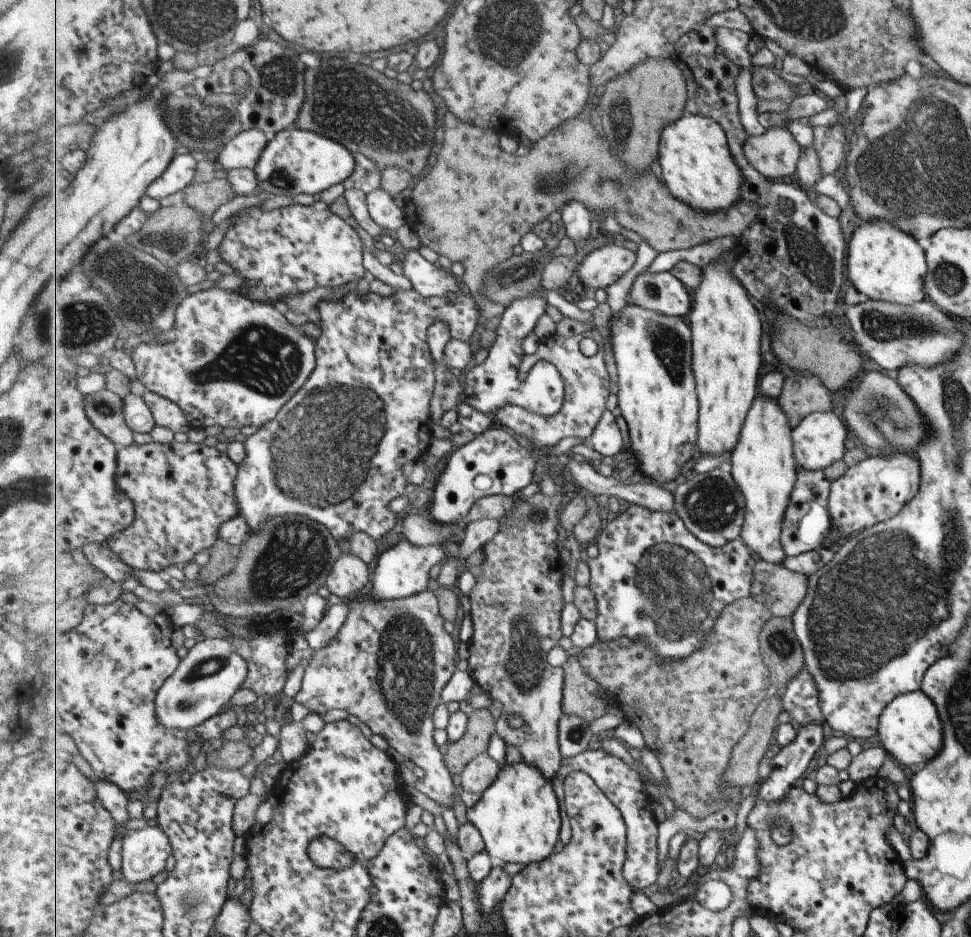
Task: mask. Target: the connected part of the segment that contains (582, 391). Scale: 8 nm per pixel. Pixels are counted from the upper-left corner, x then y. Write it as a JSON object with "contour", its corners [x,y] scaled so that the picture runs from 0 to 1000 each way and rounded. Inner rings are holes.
{"contour":[[[612,349],[611,352],[591,359],[588,361],[578,361],[575,356],[565,359],[561,363],[554,364],[554,372],[548,379],[541,379],[537,395],[539,399],[544,399],[549,391],[554,386],[565,385],[568,386],[578,397],[580,406],[582,406],[582,429],[576,442],[572,444],[557,444],[556,442],[549,442],[541,434],[524,431],[516,438],[512,438],[508,445],[513,454],[523,457],[528,463],[533,465],[539,471],[543,469],[550,474],[550,476],[568,477],[576,474],[580,467],[608,467],[611,460],[615,457],[615,453],[622,444],[625,438],[625,425],[629,420],[629,406],[627,406],[627,397],[623,391],[623,378],[621,378],[621,359],[617,356]],[[600,361],[609,361],[615,368],[616,375],[611,380],[602,380],[596,371]]]}

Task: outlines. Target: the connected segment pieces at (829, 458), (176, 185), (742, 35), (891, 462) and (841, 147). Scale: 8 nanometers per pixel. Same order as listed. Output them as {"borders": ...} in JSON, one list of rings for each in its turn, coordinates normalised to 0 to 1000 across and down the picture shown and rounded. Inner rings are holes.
{"borders":[[[[854,438],[834,442],[817,458],[817,478],[823,498],[847,502],[867,491],[870,455],[866,450]]],[[[196,163],[182,165],[174,179],[152,201],[156,211],[166,213],[180,205],[191,204],[201,192],[203,171]]],[[[738,29],[738,47],[759,70],[769,73],[773,70],[773,58],[769,53],[775,38],[761,31]]],[[[936,481],[896,487],[881,497],[872,498],[868,508],[855,513],[852,530],[852,544],[857,561],[864,564],[865,577],[888,564],[920,553],[930,542],[930,538],[942,529],[946,511],[944,487]]],[[[868,134],[836,137],[837,152],[846,188],[858,186],[871,166],[872,150]]]]}

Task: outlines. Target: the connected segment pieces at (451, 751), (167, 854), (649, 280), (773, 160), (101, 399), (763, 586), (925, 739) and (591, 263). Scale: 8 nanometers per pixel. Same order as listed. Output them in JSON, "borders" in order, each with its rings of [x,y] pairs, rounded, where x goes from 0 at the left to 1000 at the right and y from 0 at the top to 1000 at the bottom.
{"borders":[[[[482,756],[483,773],[481,781],[473,792],[462,792],[459,797],[460,818],[465,825],[477,824],[477,821],[495,805],[503,803],[508,783],[512,783],[513,761],[507,756]]],[[[151,882],[133,888],[127,896],[126,933],[129,940],[137,945],[169,931],[178,908],[174,891],[166,883]]],[[[691,289],[659,291],[648,309],[646,324],[656,324],[666,331],[697,339],[703,339],[712,333],[712,316]]],[[[809,133],[790,138],[786,145],[771,147],[767,155],[771,173],[792,191],[817,188],[825,164],[826,157]]],[[[105,414],[88,424],[88,433],[96,455],[110,467],[115,469],[123,478],[135,476],[139,472],[138,459],[131,453],[129,446],[126,423]]],[[[783,598],[773,635],[780,642],[788,644],[798,658],[816,660],[831,638],[833,620],[833,615],[815,609],[806,602]]],[[[947,736],[920,745],[907,758],[903,771],[903,788],[910,801],[918,805],[924,815],[932,815],[939,821],[944,821],[959,809],[963,809],[969,800],[971,777],[965,758],[961,749]]],[[[627,260],[607,269],[597,281],[597,306],[623,309],[635,301],[656,280],[656,270],[639,260]]]]}

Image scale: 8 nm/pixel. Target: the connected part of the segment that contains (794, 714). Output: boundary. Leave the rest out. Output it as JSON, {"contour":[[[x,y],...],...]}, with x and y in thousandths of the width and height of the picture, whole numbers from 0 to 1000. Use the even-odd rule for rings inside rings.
{"contour":[[[831,709],[813,728],[806,743],[808,759],[813,761],[814,771],[822,780],[823,777],[829,777],[835,771],[838,774],[844,774],[848,771],[841,732],[837,728],[837,719],[833,719],[831,715]]]}

